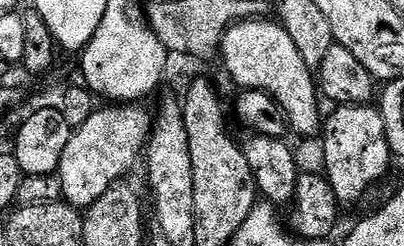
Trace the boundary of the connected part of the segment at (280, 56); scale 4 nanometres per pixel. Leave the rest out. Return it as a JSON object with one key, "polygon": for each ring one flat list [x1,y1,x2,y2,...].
{"polygon":[[248,20,245,24,233,23,224,34,224,68,232,75,234,83,241,84,241,89,264,92,272,97,272,101,284,113,287,127,291,131,293,128,300,136,312,136,322,128,322,100,318,95,313,69,308,68,306,62,302,62,302,54,298,54,298,46,294,46,290,34,286,34,286,30,281,28,279,23,271,23,256,20]]}

